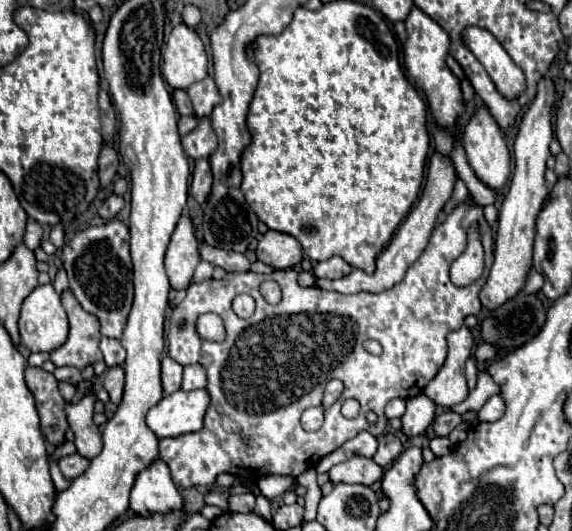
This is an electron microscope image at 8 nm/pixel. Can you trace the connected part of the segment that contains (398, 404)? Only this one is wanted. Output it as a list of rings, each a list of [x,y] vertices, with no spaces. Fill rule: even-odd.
[[[391,399],[385,407],[385,415],[387,419],[393,419],[393,417],[401,417],[405,413],[405,399]]]

